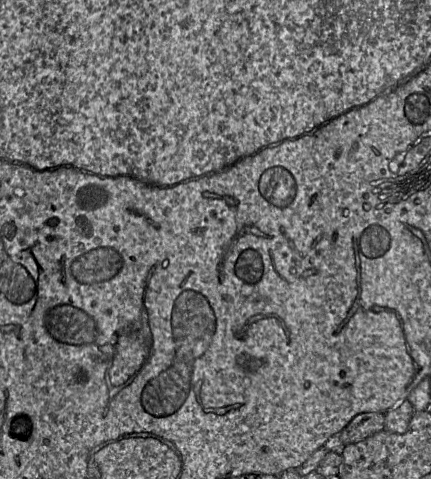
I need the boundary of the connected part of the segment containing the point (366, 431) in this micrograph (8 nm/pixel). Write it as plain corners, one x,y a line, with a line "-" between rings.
364,412
356,415
337,436
337,443
347,446
360,442
384,429
385,413

